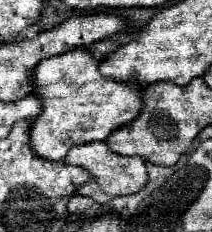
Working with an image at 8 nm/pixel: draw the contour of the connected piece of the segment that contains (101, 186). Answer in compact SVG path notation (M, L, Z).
M86 142L86 144L76 144L66 158L62 160L64 164L74 164L80 166L84 170L88 170L92 174L92 180L82 184L78 188L78 194L82 196L90 196L94 198L98 204L108 204L114 196L122 196L122 194L134 194L138 190L144 188L144 184L148 182L146 176L146 166L144 160L138 156L120 156L114 154L104 142Z

